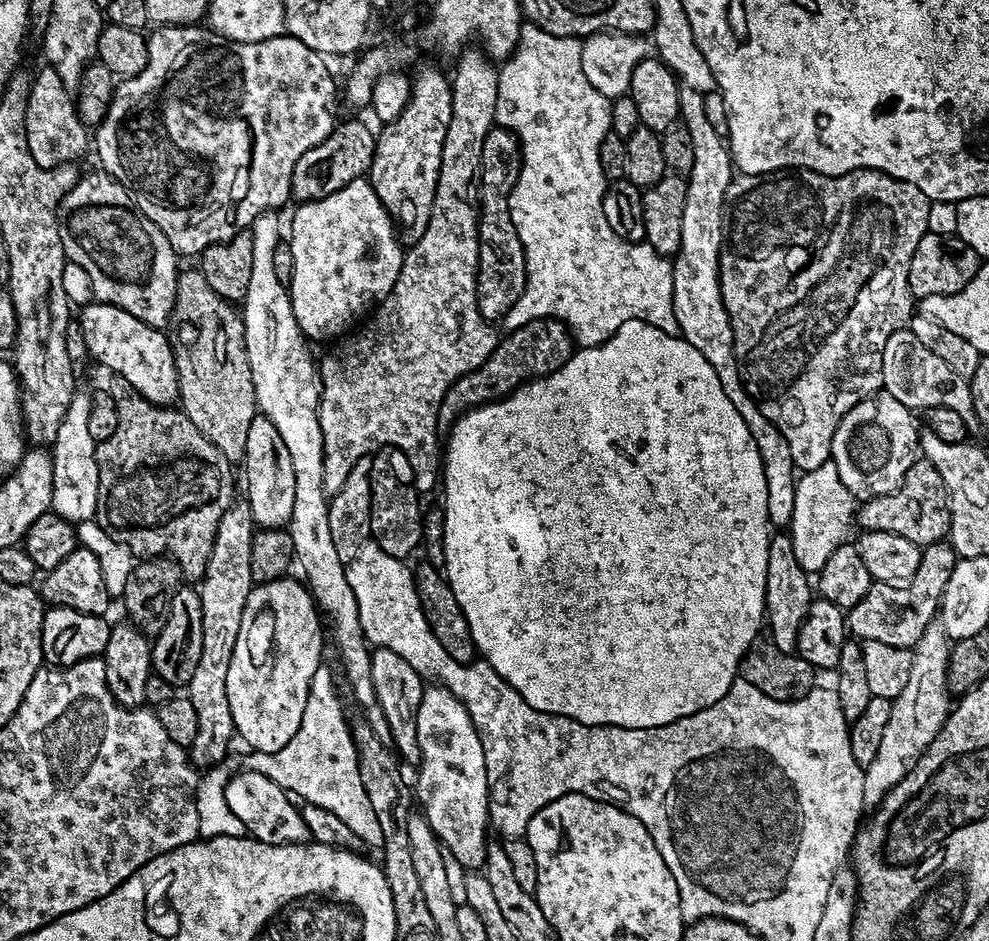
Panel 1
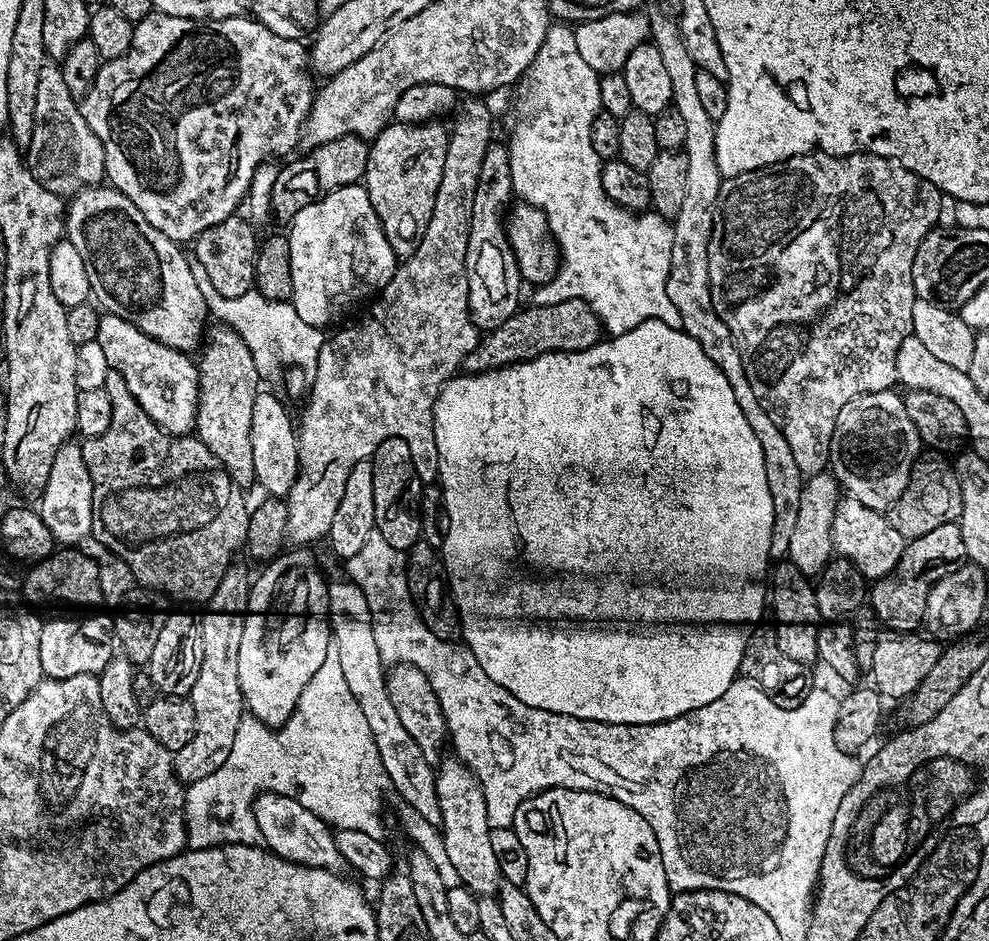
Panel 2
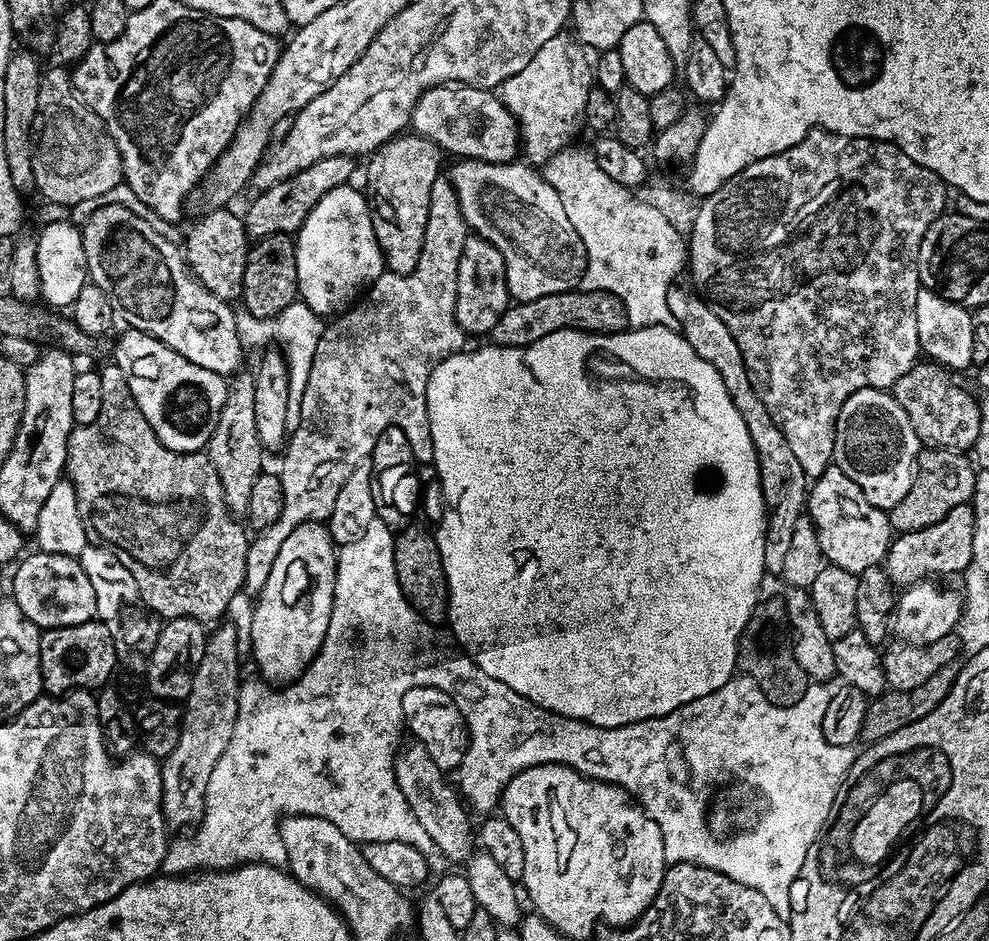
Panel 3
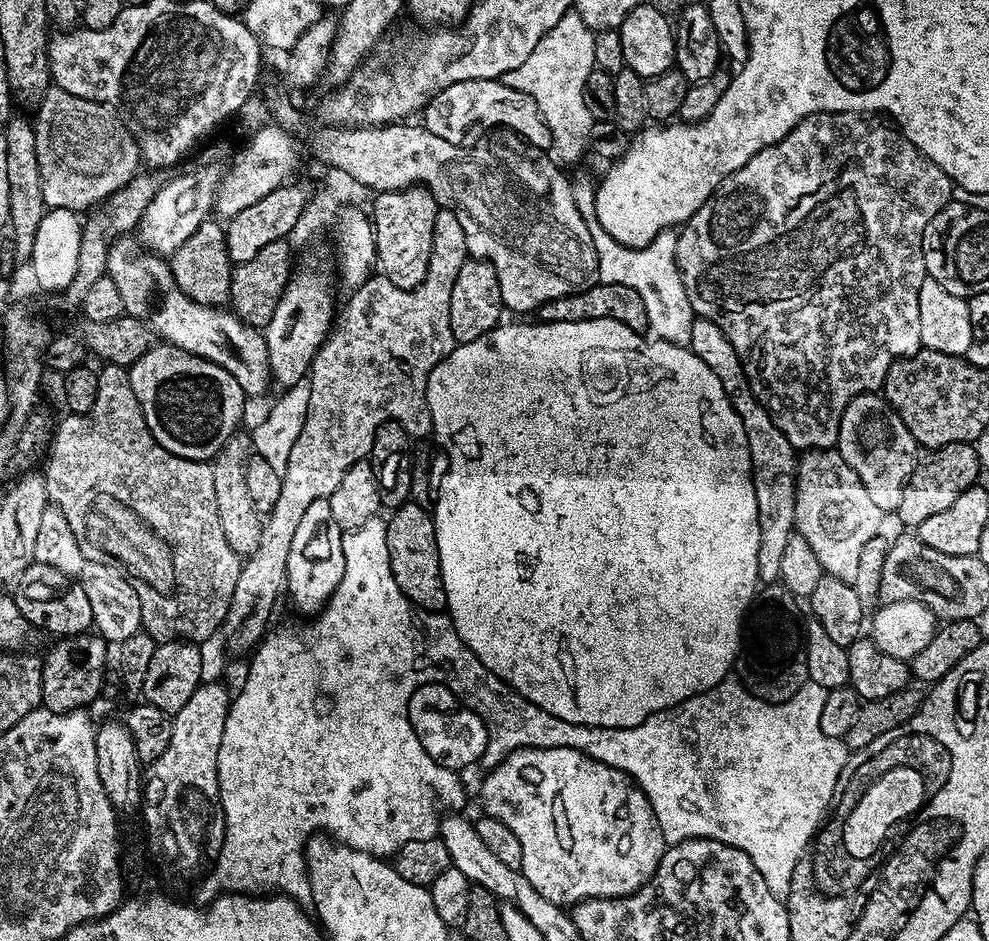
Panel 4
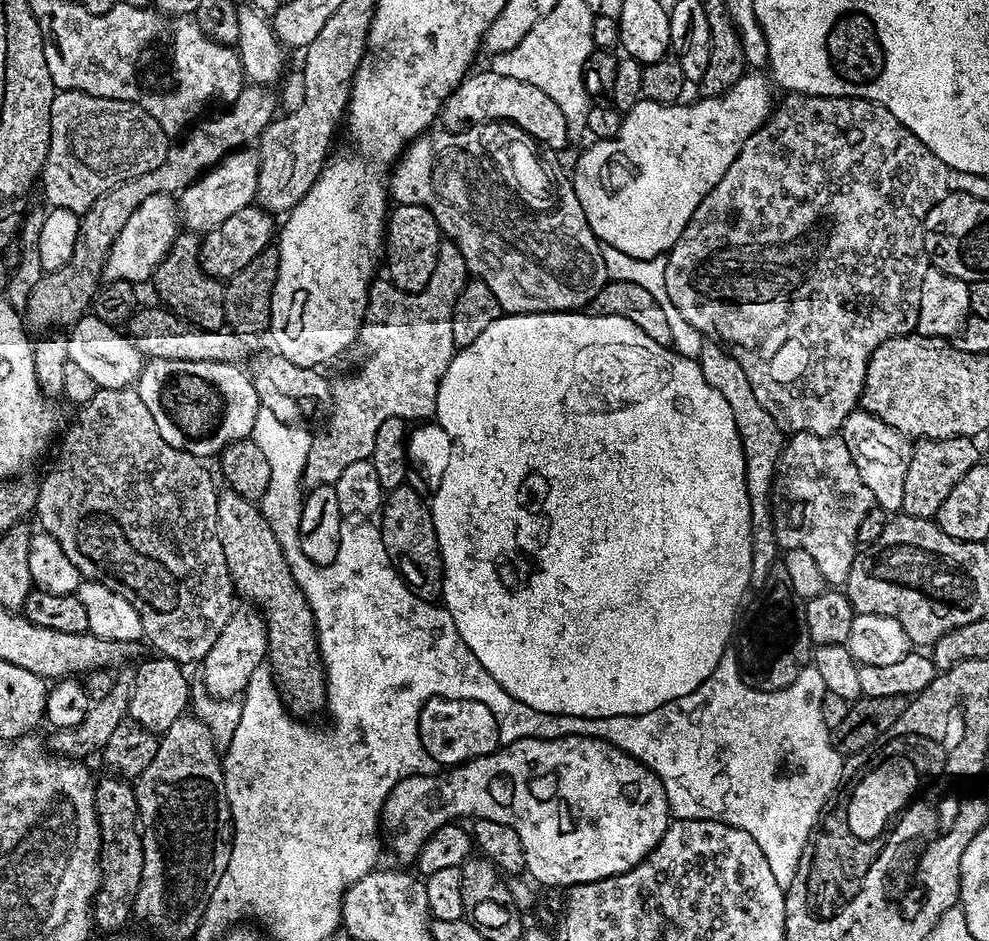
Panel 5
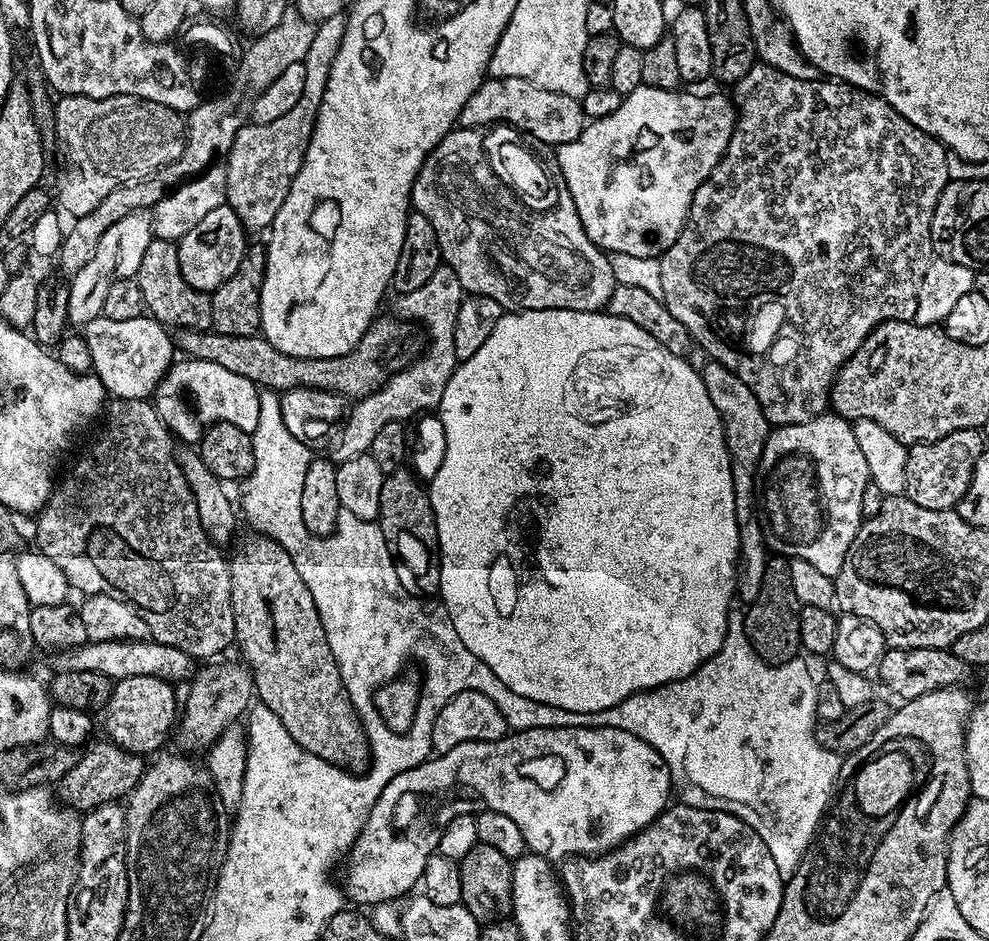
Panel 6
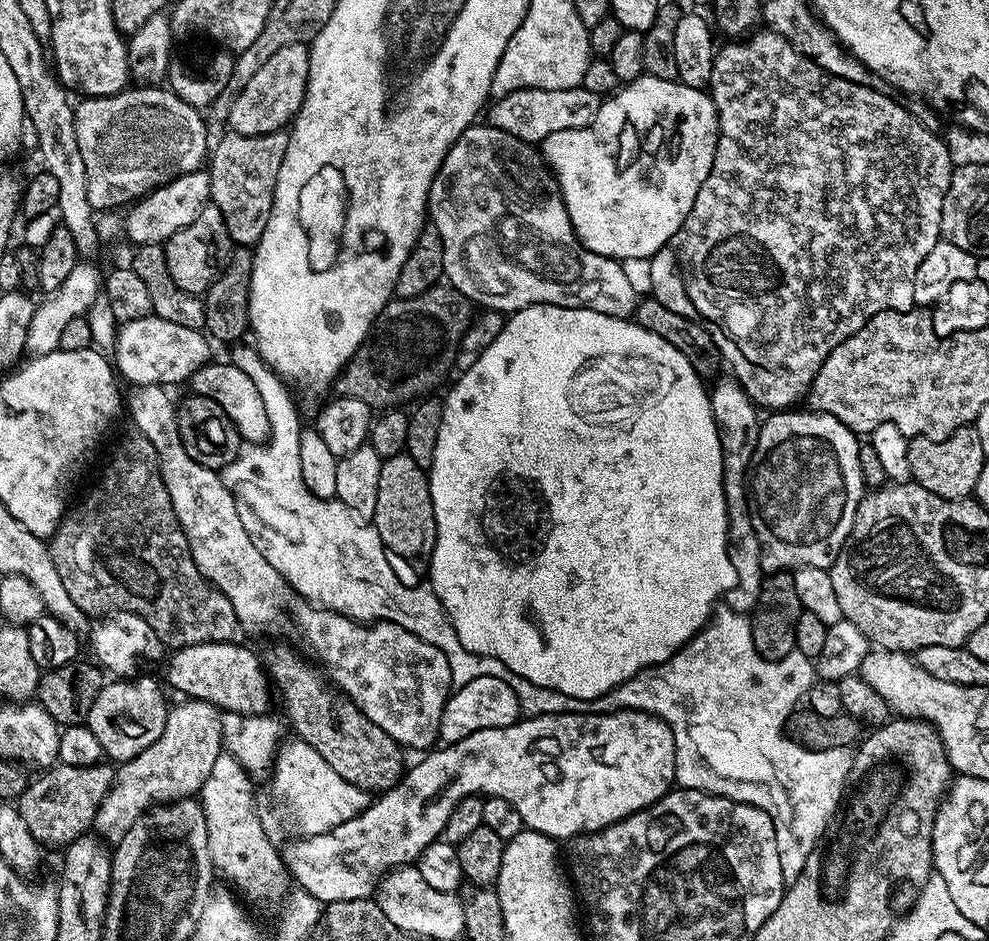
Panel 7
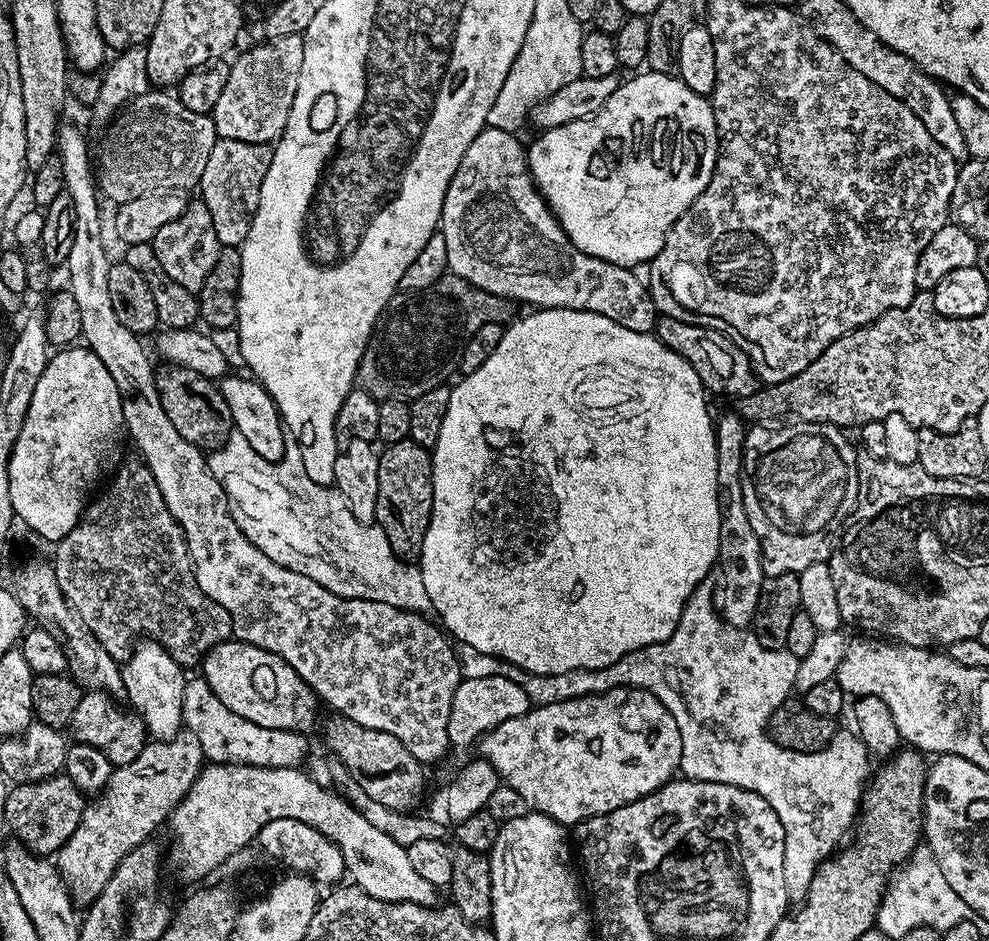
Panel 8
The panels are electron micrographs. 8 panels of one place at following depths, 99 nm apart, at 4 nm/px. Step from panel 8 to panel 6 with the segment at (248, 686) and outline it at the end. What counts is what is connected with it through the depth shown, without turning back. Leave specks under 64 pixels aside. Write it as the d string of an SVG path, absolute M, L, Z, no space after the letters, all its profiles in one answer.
M151 638L147 640L111 640L110 642L93 640L77 648L61 651L57 656L60 657L57 658L56 666L54 666L56 672L98 670L109 676L114 682L135 676L154 676L169 682L184 679L187 681L194 672L194 668L192 670L193 657L187 656L185 652L174 646L160 644Z

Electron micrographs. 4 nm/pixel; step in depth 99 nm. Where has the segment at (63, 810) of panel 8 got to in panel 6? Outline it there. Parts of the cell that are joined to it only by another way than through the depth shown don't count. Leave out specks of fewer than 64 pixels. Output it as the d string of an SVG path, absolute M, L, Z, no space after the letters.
M101 738L96 745L94 744L87 749L88 753L85 751L81 755L77 765L58 783L59 799L67 807L74 808L81 814L102 804L120 802L131 796L133 790L138 786L138 782L144 776L146 767L145 757L139 752L120 748L107 738Z

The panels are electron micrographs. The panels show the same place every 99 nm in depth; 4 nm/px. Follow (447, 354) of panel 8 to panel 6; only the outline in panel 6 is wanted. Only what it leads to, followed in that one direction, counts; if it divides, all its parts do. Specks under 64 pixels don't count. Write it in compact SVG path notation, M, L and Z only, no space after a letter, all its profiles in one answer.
M381 315L362 334L362 338L346 354L334 358L302 358L278 350L263 334L231 336L214 331L199 332L183 329L178 336L178 348L185 357L202 362L215 362L233 374L250 378L261 389L283 394L295 388L317 388L343 396L345 401L355 402L374 394L396 372L408 367L418 355L416 332L407 319L395 315Z

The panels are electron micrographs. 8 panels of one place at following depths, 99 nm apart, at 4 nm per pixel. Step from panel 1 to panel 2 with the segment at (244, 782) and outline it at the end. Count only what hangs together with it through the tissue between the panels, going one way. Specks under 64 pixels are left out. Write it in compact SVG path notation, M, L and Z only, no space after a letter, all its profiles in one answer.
M261 792L253 799L252 813L258 822L263 847L283 860L302 864L305 868L325 868L331 872L343 873L346 865L344 855L336 844L333 829L318 814L306 810L302 802L292 796L273 792Z

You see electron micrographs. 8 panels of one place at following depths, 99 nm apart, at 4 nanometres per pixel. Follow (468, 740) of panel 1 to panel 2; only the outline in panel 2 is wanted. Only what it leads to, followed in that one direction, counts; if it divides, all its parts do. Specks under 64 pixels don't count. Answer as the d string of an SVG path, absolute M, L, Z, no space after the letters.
M451 759L442 761L436 768L436 793L440 807L438 828L443 833L446 853L458 870L463 887L469 888L477 898L496 896L502 881L498 858L494 858L494 850L490 847L492 829L488 827L484 785L463 760Z

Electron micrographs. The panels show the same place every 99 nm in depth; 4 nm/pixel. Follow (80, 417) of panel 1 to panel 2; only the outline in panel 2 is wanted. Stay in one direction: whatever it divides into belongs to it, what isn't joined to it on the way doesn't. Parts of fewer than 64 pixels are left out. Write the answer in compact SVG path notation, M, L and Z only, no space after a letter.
M79 443L64 444L54 454L54 466L50 466L50 478L39 493L38 511L42 522L60 546L79 546L86 537L92 535L92 483L86 458L82 458L82 447Z

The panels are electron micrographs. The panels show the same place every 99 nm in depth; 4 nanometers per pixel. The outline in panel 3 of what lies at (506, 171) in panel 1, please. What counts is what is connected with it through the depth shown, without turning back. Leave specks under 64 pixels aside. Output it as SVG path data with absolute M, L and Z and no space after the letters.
M475 234L469 235L468 241L464 243L462 258L458 262L458 290L456 291L458 326L469 337L487 337L498 322L498 318L502 318L502 314L509 306L506 266L502 254L498 254L498 250L490 241Z

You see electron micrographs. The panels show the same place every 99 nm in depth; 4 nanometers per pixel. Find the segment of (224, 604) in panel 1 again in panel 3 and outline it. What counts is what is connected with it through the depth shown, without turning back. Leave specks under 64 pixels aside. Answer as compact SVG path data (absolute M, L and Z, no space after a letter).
M220 628L213 636L211 633L207 637L202 662L194 674L190 694L182 708L178 746L174 746L169 756L163 757L160 770L164 819L173 829L191 829L204 817L210 774L214 774L214 766L218 766L222 750L230 746L230 734L234 734L234 722L238 718L238 694L242 683L240 668L236 665L239 658L240 648L236 645L234 629Z

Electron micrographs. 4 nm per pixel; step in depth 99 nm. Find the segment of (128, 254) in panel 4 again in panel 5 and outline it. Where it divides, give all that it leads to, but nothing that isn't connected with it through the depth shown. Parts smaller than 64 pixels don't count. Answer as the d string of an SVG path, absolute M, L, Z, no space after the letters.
M275 350L269 352L257 351L251 357L250 375L252 377L252 385L254 390L260 393L260 402L263 407L270 410L270 414L274 414L274 418L278 418L287 424L299 425L301 422L308 422L304 420L316 420L327 417L328 413L332 411L332 389L329 381L323 380L319 376L319 371L316 368L303 368L297 364L292 364L288 359Z

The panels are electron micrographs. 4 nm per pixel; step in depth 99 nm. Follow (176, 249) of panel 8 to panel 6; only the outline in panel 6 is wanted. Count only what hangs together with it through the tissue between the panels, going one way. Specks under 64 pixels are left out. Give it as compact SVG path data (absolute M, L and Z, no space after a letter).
M227 202L218 206L218 210L210 210L194 230L190 230L176 244L178 250L178 266L182 266L182 278L194 286L194 290L211 293L226 278L238 270L238 262L242 262L242 254L248 249L250 243L249 233L244 223L234 214L234 210Z

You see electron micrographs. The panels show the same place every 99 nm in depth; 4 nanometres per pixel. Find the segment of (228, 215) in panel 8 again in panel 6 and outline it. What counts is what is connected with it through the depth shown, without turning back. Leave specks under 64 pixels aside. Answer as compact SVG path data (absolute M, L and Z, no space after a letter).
M343 15L331 16L316 24L314 42L310 42L310 50L306 50L303 64L306 68L305 89L296 106L291 107L282 118L265 125L249 122L238 130L234 138L234 146L228 152L224 169L226 170L226 202L238 214L249 233L263 233L271 229L278 210L282 210L282 202L286 202L286 194L290 190L292 180L304 164L304 155L314 130L314 122L318 118L318 110L322 106L322 94L326 90L326 82L330 74L330 66L342 46L342 34L348 25Z

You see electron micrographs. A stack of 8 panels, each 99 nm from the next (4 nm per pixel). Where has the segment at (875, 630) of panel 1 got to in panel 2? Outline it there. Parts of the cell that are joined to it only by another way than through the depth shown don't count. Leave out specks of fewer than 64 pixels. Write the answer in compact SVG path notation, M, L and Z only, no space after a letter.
M959 523L937 526L930 530L930 534L922 534L907 541L895 570L871 585L870 612L885 629L893 632L916 632L919 624L921 627L925 623L930 590L939 580L953 576L968 563L966 542L962 542Z

